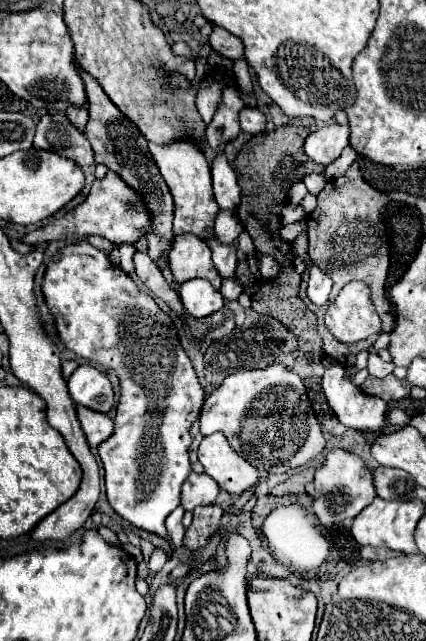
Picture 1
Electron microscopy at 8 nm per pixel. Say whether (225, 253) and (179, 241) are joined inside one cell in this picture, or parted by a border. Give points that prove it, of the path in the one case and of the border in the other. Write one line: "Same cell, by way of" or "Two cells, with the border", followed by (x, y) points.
Two cells, with the border (206, 241), (208, 243), (208, 246), (211, 248), (214, 266), (216, 267), (216, 270), (218, 270), (218, 274), (220, 274), (220, 276), (223, 279)

